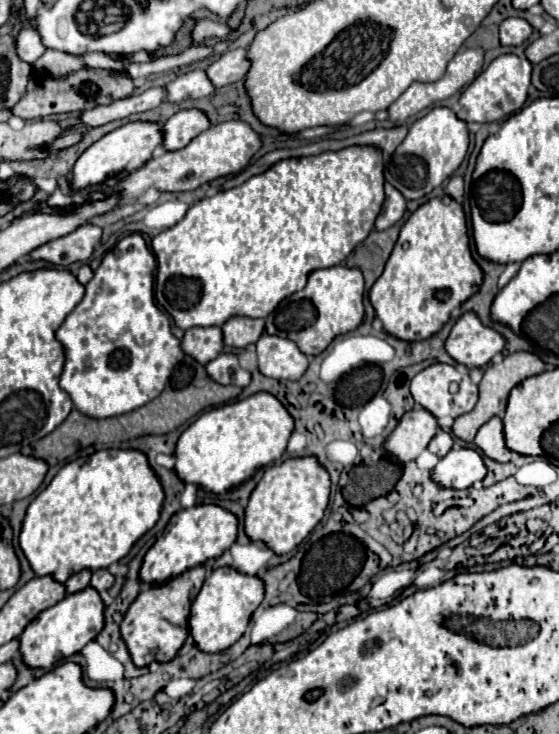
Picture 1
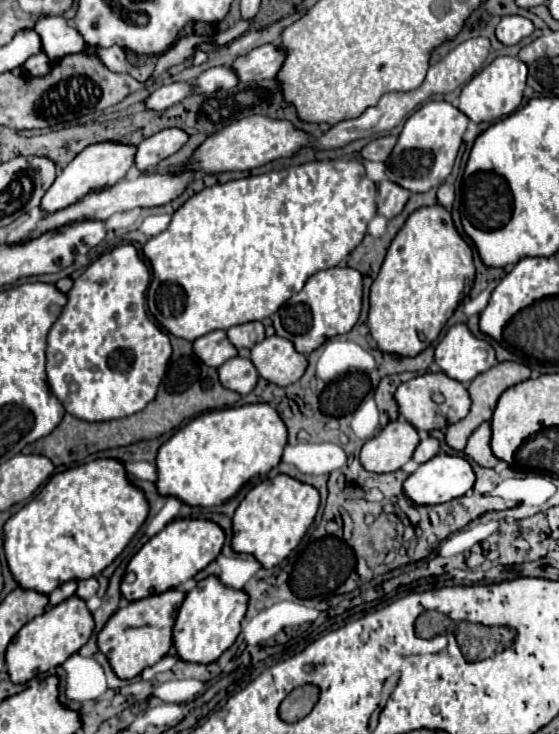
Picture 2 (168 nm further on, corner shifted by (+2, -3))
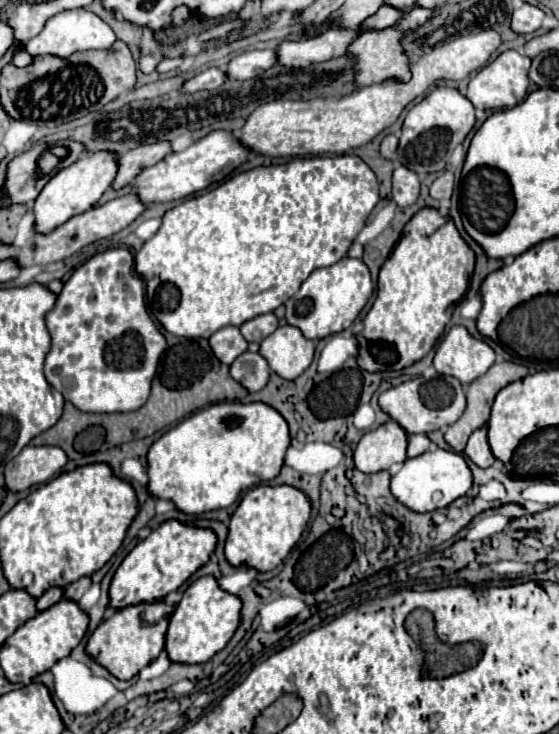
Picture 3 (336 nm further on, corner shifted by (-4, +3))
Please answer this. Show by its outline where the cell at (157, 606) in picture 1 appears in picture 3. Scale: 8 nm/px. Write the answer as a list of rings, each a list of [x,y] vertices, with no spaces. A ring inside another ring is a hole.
[[[140,603],[116,611],[110,619],[100,623],[86,643],[86,653],[102,667],[106,667],[118,679],[132,679],[142,667],[152,663],[164,649],[166,629],[170,615],[174,613],[172,605]]]

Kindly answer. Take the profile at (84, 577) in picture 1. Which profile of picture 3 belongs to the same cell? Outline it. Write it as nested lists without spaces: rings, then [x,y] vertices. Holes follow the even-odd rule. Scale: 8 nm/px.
[[[52,587],[52,589],[48,589],[48,591],[36,601],[36,609],[38,609],[38,611],[44,611],[44,609],[52,607],[54,603],[58,603],[60,599],[62,599],[62,589],[60,589],[60,587]]]

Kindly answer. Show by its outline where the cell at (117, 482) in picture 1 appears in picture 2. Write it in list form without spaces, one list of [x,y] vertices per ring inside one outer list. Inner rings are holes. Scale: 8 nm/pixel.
[[[94,459],[90,463],[56,473],[40,493],[26,503],[4,525],[4,551],[10,571],[20,587],[52,593],[70,579],[98,577],[130,543],[148,517],[148,503],[142,491],[128,481],[126,467],[118,459]]]

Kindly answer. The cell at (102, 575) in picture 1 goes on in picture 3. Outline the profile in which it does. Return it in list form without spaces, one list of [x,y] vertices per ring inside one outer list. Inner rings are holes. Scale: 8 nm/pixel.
[[[82,577],[74,583],[70,583],[66,589],[64,589],[64,599],[70,599],[70,601],[80,601],[80,597],[84,595],[84,591],[92,585],[90,577]]]

